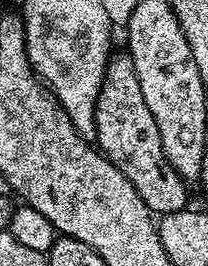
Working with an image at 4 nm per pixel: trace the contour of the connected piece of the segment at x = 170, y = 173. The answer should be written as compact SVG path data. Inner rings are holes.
M119 49L107 60L107 72L95 102L95 138L98 150L106 155L107 160L141 193L141 201L156 216L171 215L175 211L182 211L188 206L188 184L169 165L165 157L165 149L161 149L161 133L157 133L157 121L153 121L153 113L149 113L149 105L145 105L145 96L141 93L141 84L137 81L137 69L133 69L133 61L126 50Z

